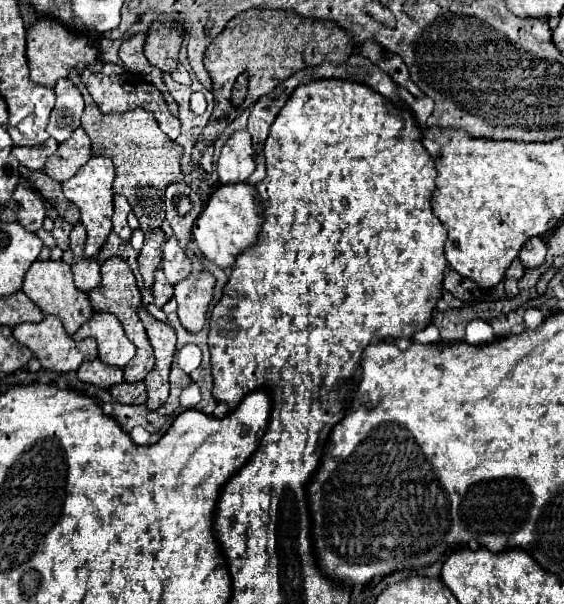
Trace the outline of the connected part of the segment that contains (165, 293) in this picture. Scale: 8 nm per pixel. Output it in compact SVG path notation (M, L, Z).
M157 269L157 273L155 273L155 285L151 287L151 291L153 291L157 307L163 307L173 297L173 285L169 285L165 281L165 275L161 269Z

